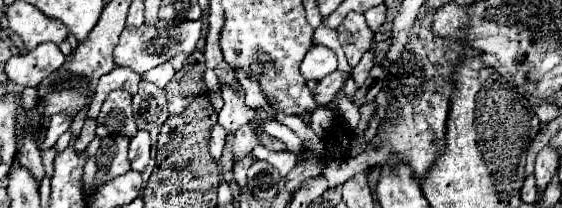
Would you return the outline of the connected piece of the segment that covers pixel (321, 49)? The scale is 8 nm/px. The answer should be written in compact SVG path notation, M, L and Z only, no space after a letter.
M313 46L301 64L301 74L305 80L323 80L331 72L337 70L337 56L333 50L325 46Z

